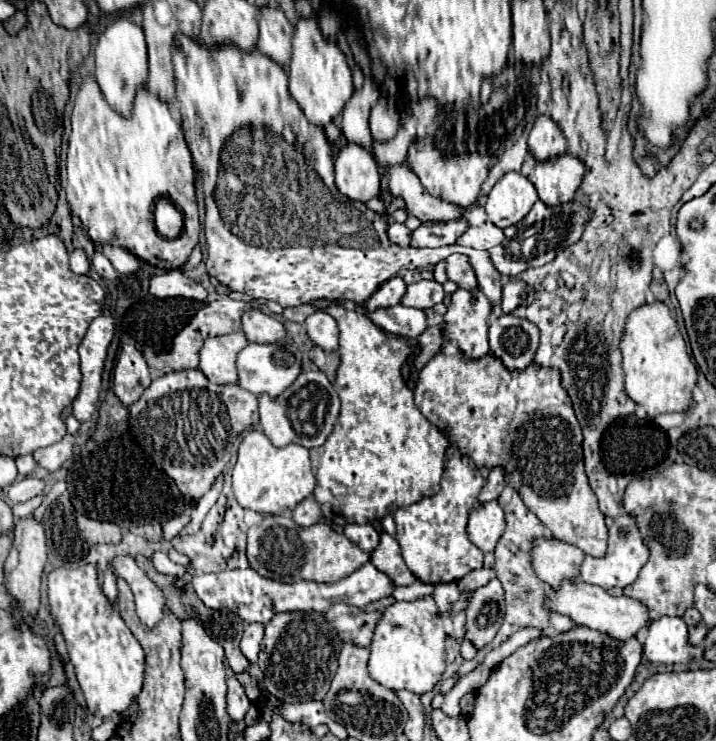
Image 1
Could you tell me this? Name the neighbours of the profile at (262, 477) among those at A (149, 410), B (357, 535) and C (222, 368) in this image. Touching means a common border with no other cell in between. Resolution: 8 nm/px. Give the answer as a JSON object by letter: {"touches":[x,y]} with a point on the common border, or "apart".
{"A":{"touches":[248,428]},"B":"apart","C":"apart"}

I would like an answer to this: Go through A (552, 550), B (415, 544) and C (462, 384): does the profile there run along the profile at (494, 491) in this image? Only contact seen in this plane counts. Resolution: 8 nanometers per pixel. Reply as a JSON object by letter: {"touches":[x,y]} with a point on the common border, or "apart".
{"A":"apart","B":{"touches":[479,492]},"C":{"touches":[504,473]}}

